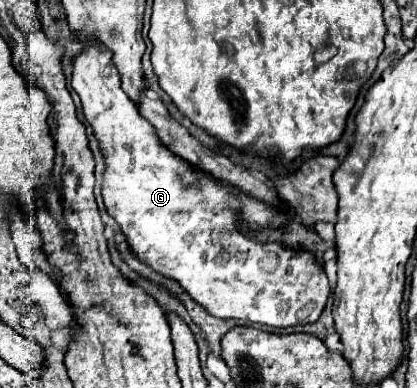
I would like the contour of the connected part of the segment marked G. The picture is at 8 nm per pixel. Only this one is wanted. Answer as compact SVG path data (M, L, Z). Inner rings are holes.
M80 41L84 45L84 51L82 55L76 57L74 61L74 75L72 75L72 89L78 93L80 101L82 101L82 113L86 117L86 121L90 123L92 131L94 131L94 137L98 141L98 147L104 155L104 179L102 179L102 199L104 199L104 205L106 205L106 211L116 219L120 231L126 235L126 241L130 245L130 251L142 261L146 263L148 267L152 267L156 273L180 283L180 287L192 297L192 301L196 301L200 307L204 307L204 311L208 311L212 317L220 317L220 319L244 319L244 321L252 321L252 323L262 323L262 325L270 325L270 327L292 327L292 325L304 325L304 323L314 323L326 301L328 301L328 295L330 295L330 285L328 285L328 277L326 273L322 271L322 267L316 263L316 257L310 253L310 251L294 251L292 247L280 243L280 241L258 241L256 237L240 231L238 227L238 221L244 219L248 223L248 229L250 233L256 233L258 229L276 229L276 227L282 227L288 219L284 217L284 213L276 207L270 207L268 203L252 197L252 195L246 195L242 193L242 189L236 189L234 185L228 185L228 183L220 183L218 179L212 179L212 177L206 177L204 173L188 167L178 155L174 155L166 145L162 145L160 137L156 135L154 127L140 115L138 107L128 99L128 95L122 91L120 87L120 73L118 69L114 67L114 63L110 61L112 53L108 49L104 49L100 43L90 43L90 41Z

